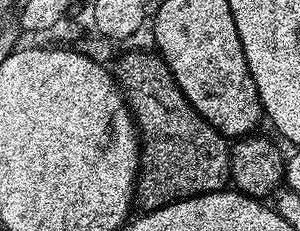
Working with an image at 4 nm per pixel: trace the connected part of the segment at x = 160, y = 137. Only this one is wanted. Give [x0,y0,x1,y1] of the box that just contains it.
[113,52,231,213]

